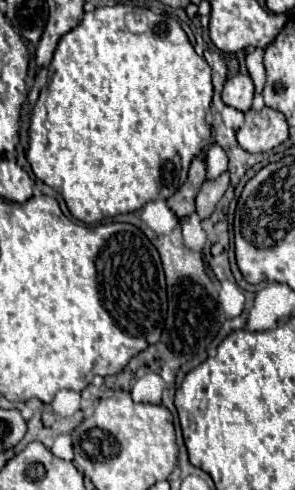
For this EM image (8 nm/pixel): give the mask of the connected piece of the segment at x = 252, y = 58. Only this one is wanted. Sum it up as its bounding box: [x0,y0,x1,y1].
[246,48,266,94]

